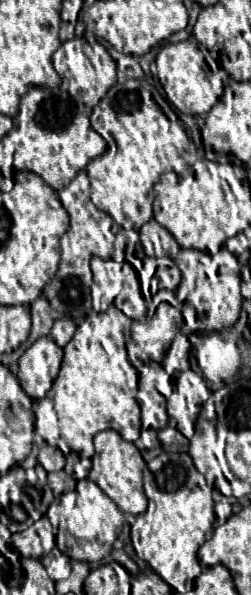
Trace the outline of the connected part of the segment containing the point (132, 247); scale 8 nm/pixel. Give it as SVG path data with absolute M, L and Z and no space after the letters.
M133 229L126 231L127 233L127 244L125 249L125 260L132 265L137 271L143 270L142 260L145 257L144 249L139 240L139 233Z

